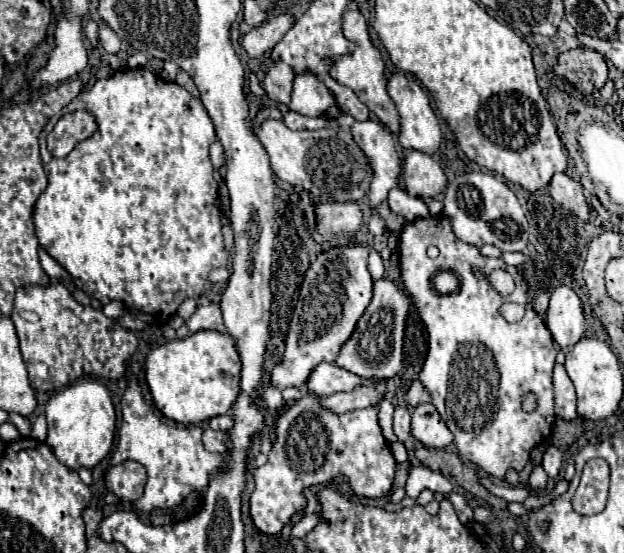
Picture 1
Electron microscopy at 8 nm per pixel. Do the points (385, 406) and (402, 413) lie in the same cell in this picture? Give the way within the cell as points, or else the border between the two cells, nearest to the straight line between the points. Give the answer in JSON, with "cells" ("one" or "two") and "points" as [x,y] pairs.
{"cells":"two","points":[[396,405],[393,414],[393,430],[394,433],[397,435],[398,442]]}

